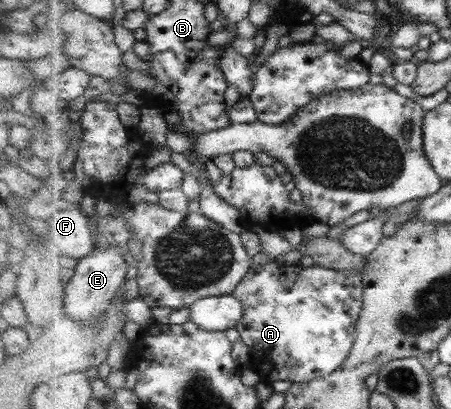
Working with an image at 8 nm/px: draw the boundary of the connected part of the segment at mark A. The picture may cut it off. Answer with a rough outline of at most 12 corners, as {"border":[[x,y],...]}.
{"border":[[255,264],[236,329],[268,383],[334,374],[355,349],[361,273]]}

